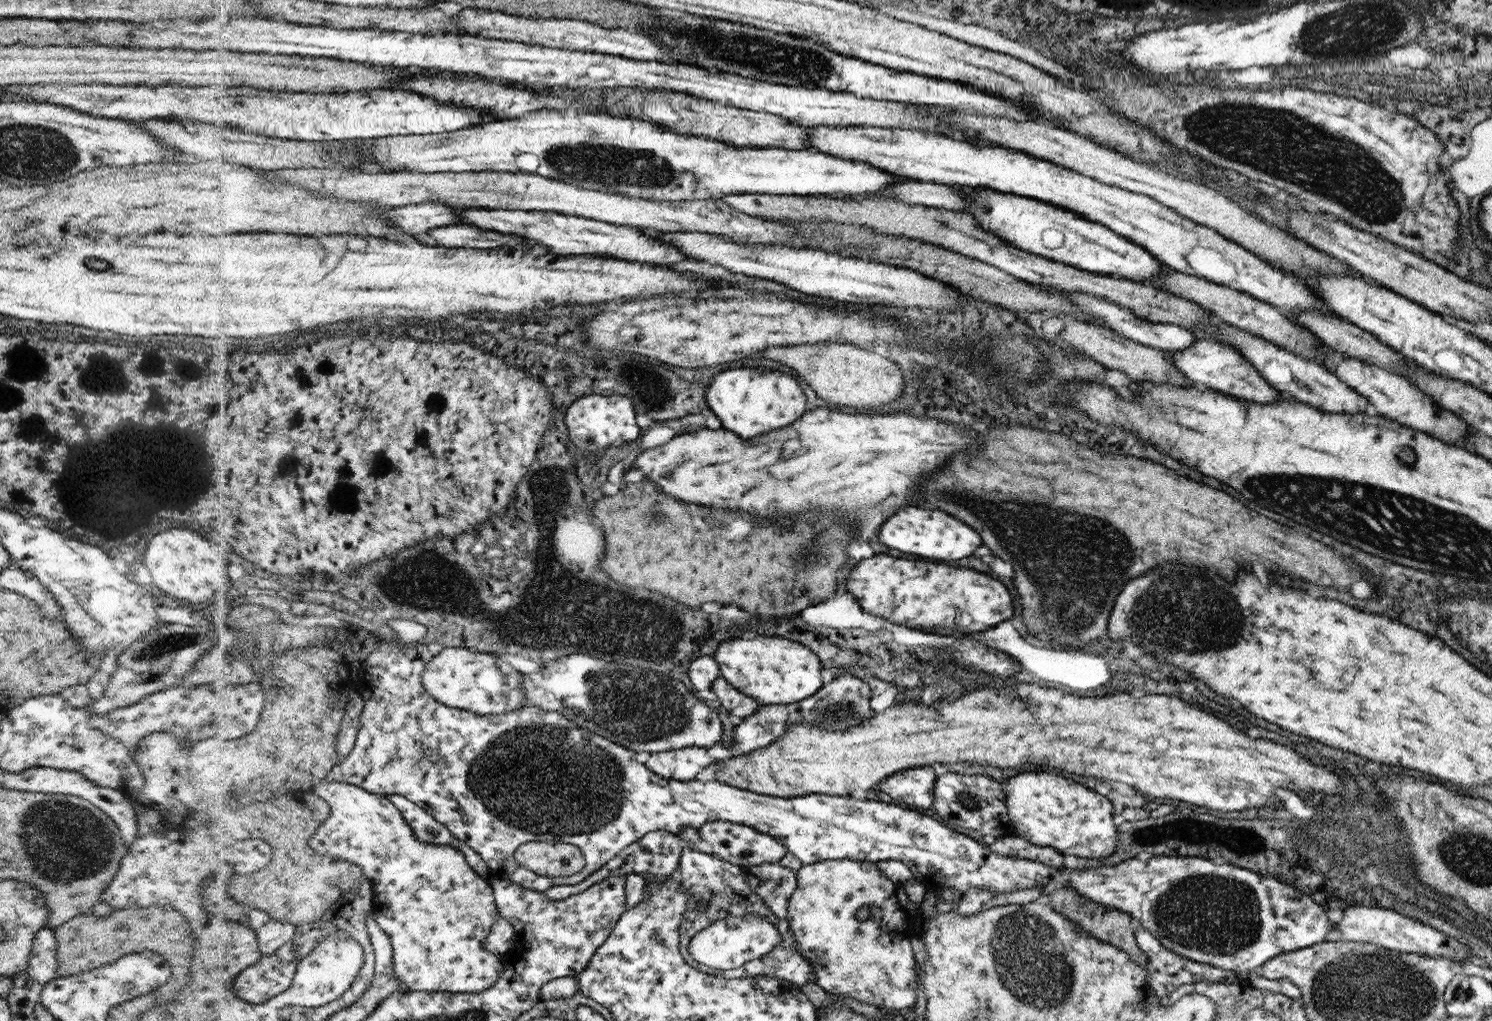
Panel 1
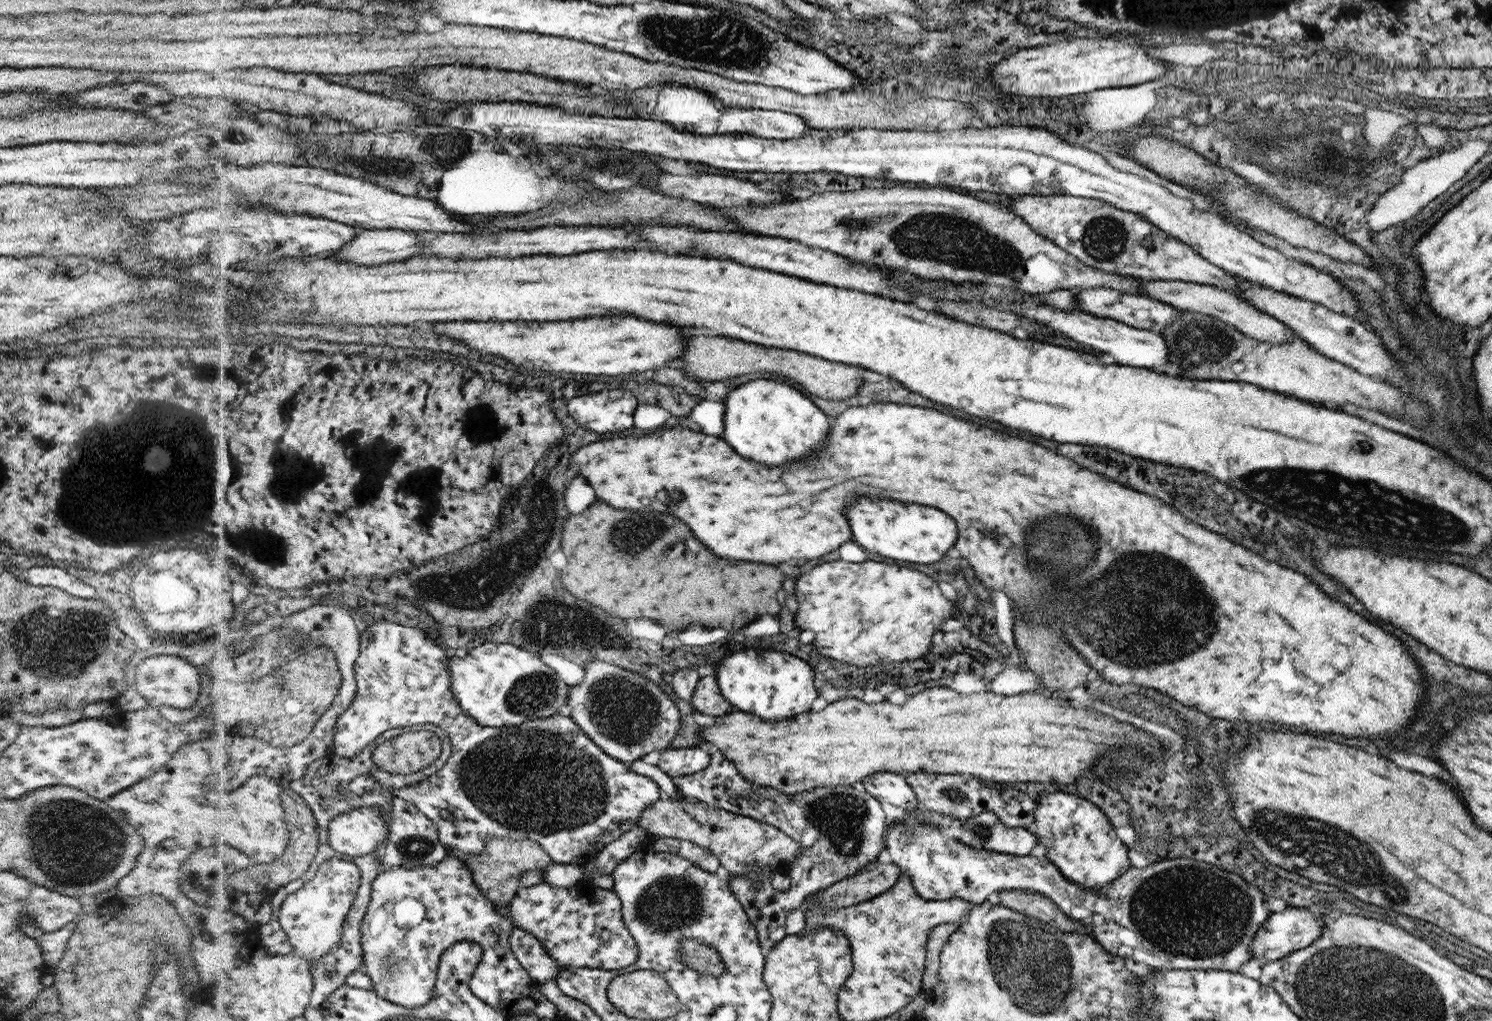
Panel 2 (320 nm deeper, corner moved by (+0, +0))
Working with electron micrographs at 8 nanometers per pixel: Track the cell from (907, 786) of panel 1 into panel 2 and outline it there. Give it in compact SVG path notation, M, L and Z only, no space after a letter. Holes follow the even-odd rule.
M877 772L861 780L864 791L879 803L887 802L911 813L920 808L915 793L899 773Z

